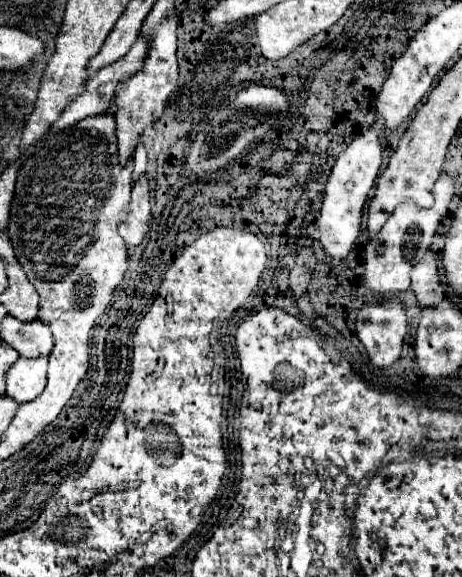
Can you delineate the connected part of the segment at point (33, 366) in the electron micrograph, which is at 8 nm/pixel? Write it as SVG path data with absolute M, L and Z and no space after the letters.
M20 357L6 375L6 393L18 403L28 403L36 399L46 385L48 357L26 359Z

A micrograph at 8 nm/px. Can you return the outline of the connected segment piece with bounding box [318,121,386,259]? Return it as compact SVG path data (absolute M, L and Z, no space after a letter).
M382 121L372 123L372 127L364 133L358 135L336 159L332 173L326 183L326 193L324 193L324 203L322 203L322 213L318 219L318 231L320 231L320 243L324 251L330 257L344 259L350 249L354 247L358 235L360 235L360 225L362 225L362 211L364 203L368 199L370 189L374 187L380 165L382 165L382 155L386 149L386 139L380 137L382 133Z

